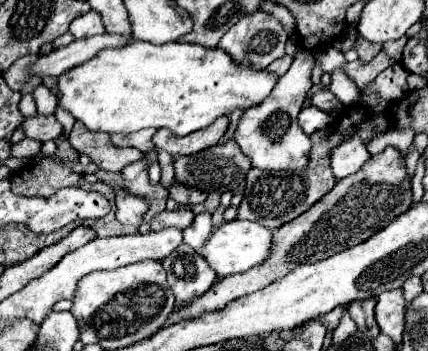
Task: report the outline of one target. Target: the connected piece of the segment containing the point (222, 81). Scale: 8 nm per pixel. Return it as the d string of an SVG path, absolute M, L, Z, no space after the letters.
M104 33L72 41L66 47L40 55L36 63L30 65L30 75L42 79L60 75L56 79L60 107L76 121L82 121L90 131L134 133L146 127L166 127L178 137L208 127L216 117L236 107L248 109L262 103L276 85L276 75L264 69L240 67L218 47L206 49L188 43L154 45L132 39L134 37Z

